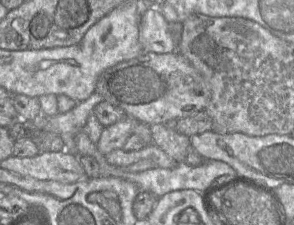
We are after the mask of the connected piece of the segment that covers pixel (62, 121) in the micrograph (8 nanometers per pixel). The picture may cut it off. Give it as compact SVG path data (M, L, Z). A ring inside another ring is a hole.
M94 92L88 99L78 102L71 110L65 113L57 113L48 118L48 124L45 130L58 133L65 144L65 151L77 155L75 138L83 130L89 115L93 112L96 105L102 102L104 98L97 92Z

